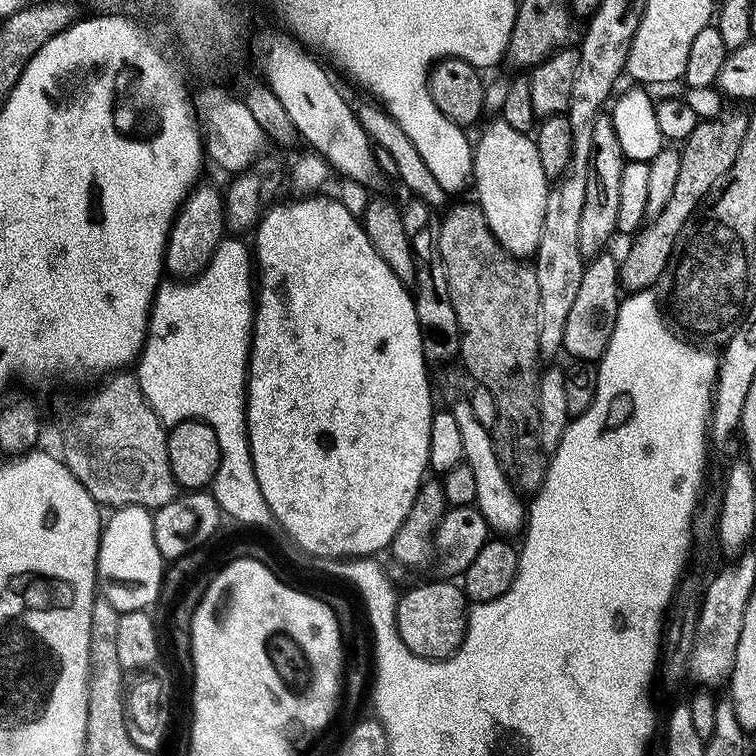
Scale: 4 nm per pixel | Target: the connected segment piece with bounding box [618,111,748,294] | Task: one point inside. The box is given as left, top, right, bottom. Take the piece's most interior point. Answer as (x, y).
(709, 150)

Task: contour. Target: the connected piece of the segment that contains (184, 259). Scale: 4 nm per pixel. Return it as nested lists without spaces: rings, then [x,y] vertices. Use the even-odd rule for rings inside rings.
[[[197,183],[188,193],[172,219],[168,241],[164,246],[164,262],[169,269],[181,272],[181,277],[191,278],[207,264],[226,232],[224,223],[224,198],[221,189],[212,184]]]

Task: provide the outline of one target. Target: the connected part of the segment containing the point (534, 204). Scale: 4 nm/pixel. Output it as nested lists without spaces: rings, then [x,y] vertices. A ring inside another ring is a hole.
[[[492,118],[488,120],[489,124],[480,132],[480,137],[475,137],[474,151],[472,153],[472,180],[474,188],[476,184],[475,199],[480,205],[482,214],[486,218],[486,222],[490,226],[490,230],[498,238],[498,242],[503,246],[511,256],[517,258],[532,258],[535,257],[536,247],[538,246],[538,238],[542,234],[542,218],[546,214],[546,198],[548,197],[548,189],[550,187],[550,177],[546,174],[546,170],[542,166],[542,162],[538,162],[538,146],[535,139],[527,132],[519,132],[514,130],[510,125],[507,125],[501,118]]]

